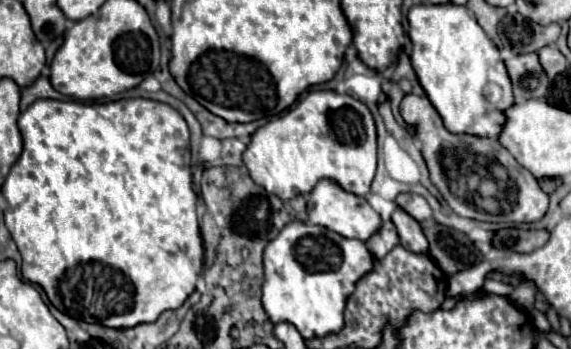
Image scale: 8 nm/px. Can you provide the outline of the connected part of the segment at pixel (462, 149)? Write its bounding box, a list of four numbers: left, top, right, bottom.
[400,93,548,223]

